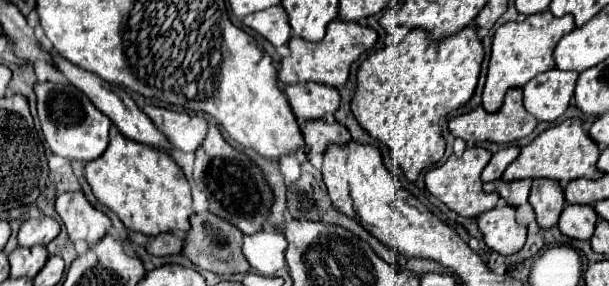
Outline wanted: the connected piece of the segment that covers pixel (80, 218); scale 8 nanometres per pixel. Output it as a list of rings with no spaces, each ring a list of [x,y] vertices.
[[[82,191],[62,193],[56,199],[56,213],[66,225],[68,239],[84,239],[88,245],[96,245],[112,227],[108,215],[94,209]]]

